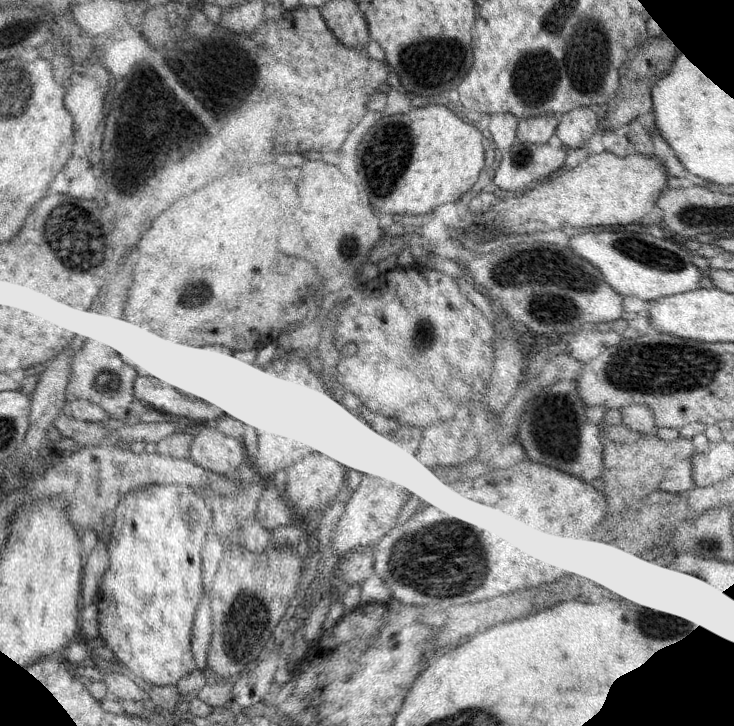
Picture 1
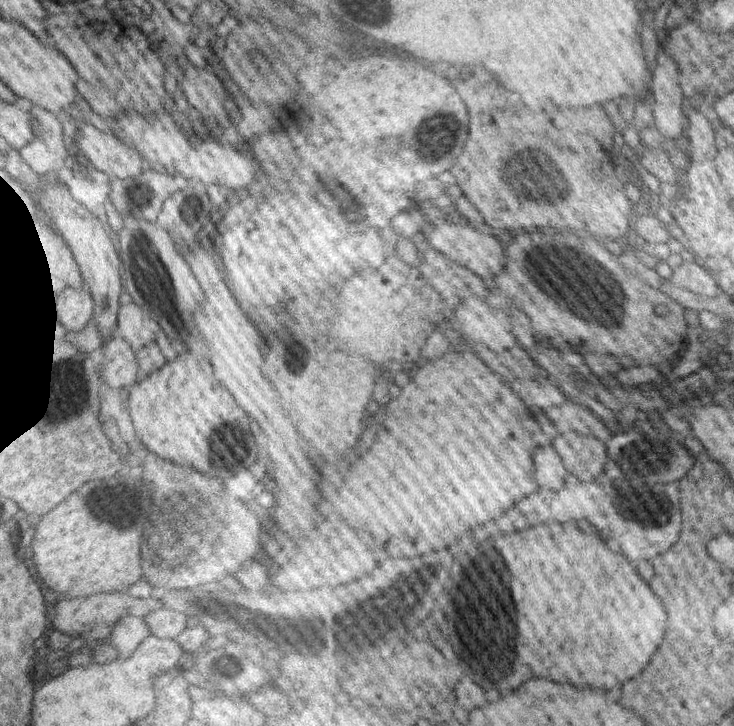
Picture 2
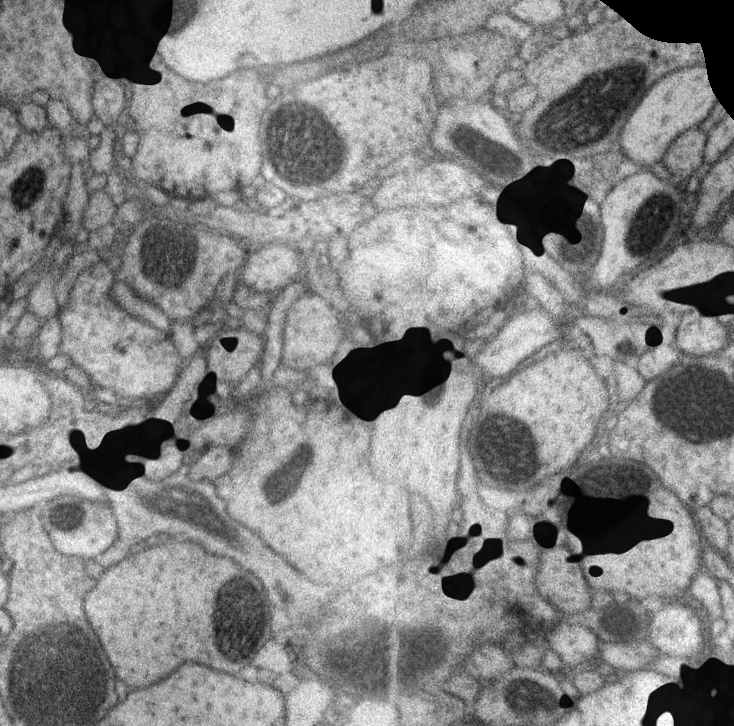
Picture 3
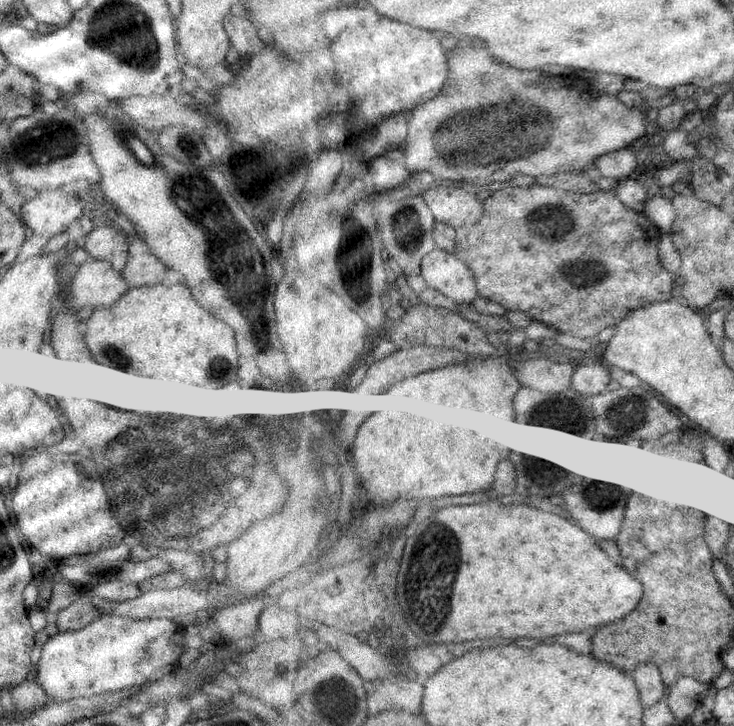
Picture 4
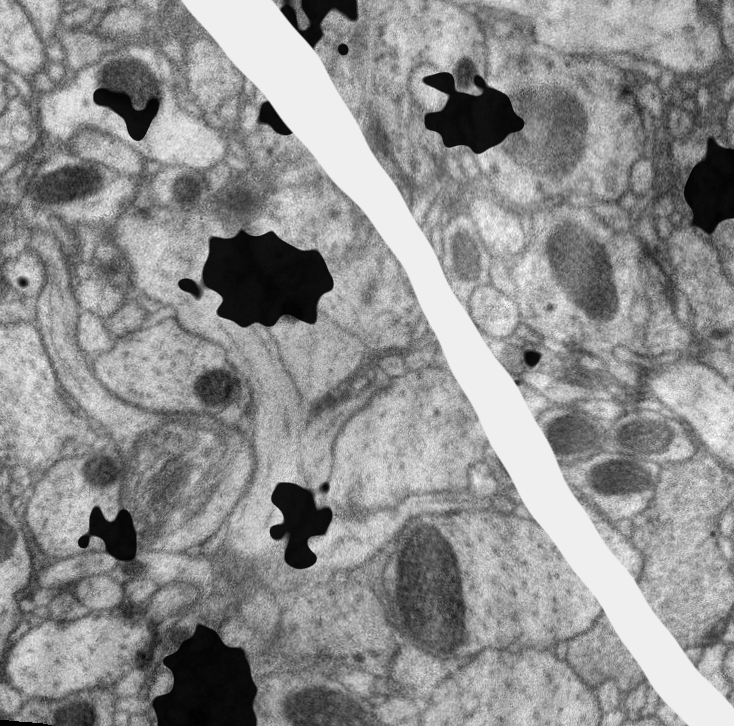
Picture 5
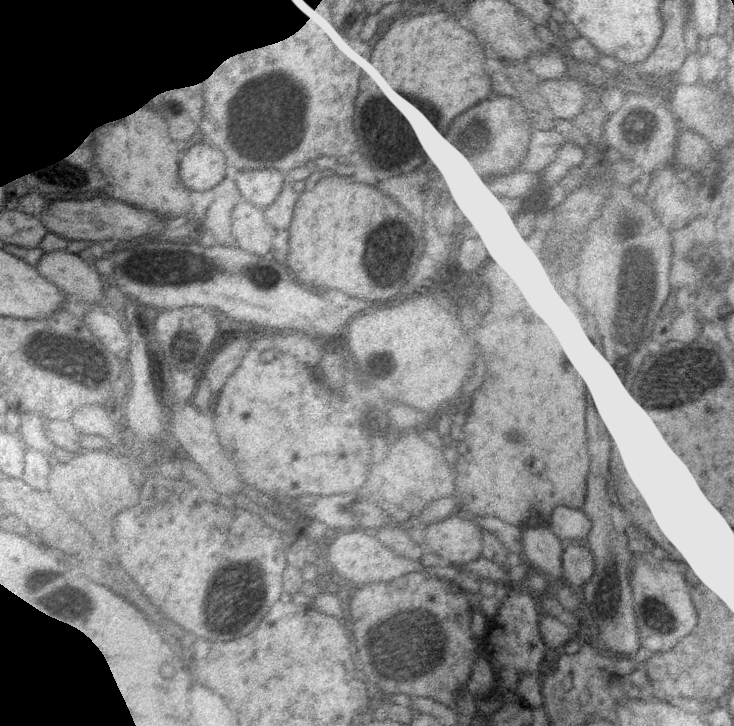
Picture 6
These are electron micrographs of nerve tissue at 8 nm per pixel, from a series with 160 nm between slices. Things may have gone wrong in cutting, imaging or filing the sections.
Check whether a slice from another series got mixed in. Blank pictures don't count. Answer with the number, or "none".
none

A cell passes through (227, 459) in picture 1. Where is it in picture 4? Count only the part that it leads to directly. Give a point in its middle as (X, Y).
(443, 271)

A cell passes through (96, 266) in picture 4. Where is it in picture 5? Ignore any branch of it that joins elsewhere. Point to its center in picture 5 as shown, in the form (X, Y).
(93, 339)

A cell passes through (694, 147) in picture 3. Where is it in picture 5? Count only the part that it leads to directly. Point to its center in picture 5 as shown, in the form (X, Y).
(94, 147)

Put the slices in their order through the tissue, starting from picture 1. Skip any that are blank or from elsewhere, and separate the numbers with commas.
1, 3, 6, 2, 5, 4

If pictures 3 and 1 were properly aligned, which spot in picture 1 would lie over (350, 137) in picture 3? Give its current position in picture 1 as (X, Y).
(478, 534)

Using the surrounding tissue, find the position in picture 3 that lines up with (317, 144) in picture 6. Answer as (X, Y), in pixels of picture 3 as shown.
(640, 422)

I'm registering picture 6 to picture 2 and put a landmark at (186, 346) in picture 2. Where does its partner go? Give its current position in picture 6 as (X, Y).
(284, 271)

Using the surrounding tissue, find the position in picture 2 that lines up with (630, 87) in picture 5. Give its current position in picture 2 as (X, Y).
(607, 145)

